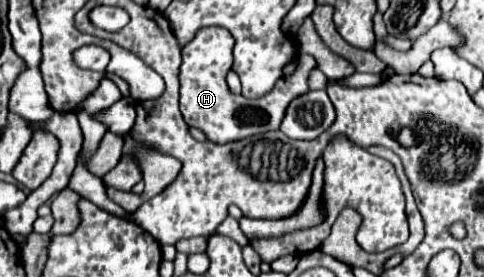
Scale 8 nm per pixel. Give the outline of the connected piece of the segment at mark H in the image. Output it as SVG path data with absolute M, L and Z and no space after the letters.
M221 26L203 28L183 48L183 62L179 68L179 82L181 82L179 110L189 126L203 130L205 136L217 144L241 140L269 130L279 130L291 100L309 90L309 84L307 84L309 72L317 66L311 54L299 54L299 62L293 74L289 74L287 78L281 78L273 86L273 90L261 96L259 100L247 100L243 96L233 96L225 82L225 76L233 64L233 46L235 46L235 40L227 28L221 28Z

